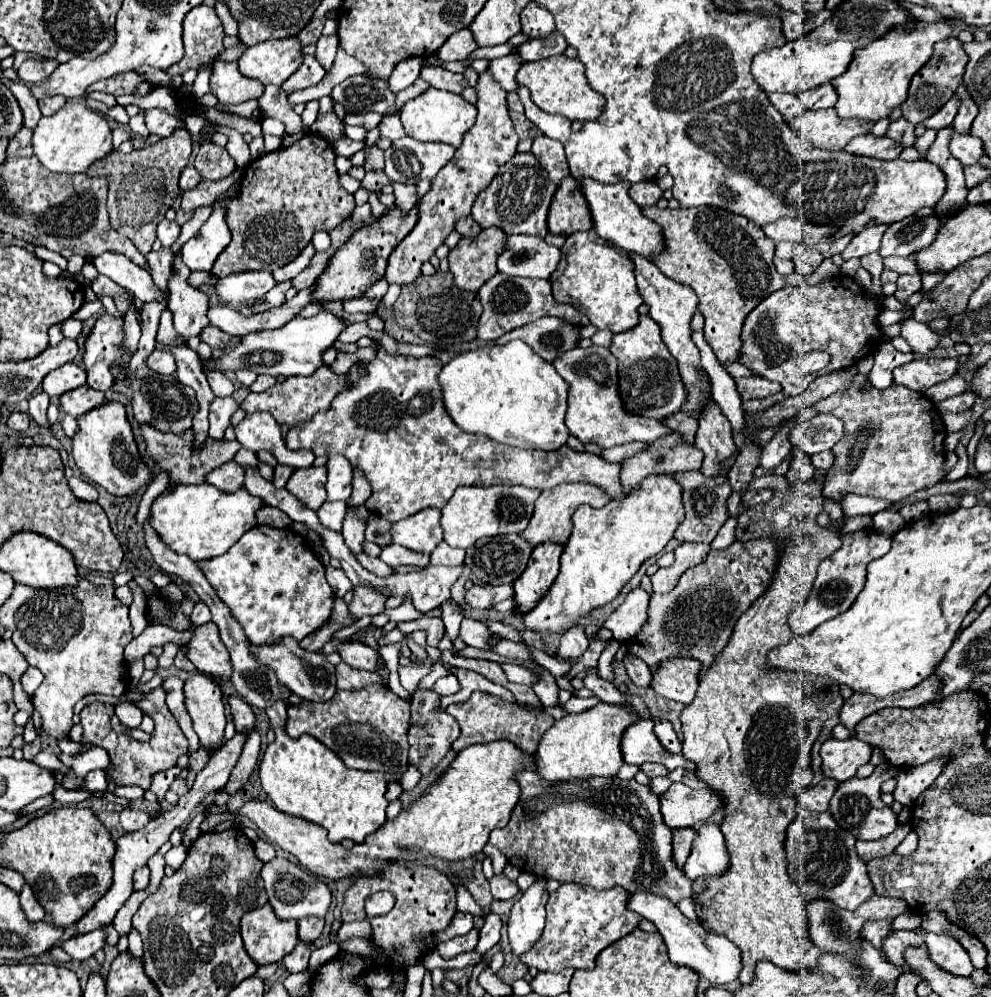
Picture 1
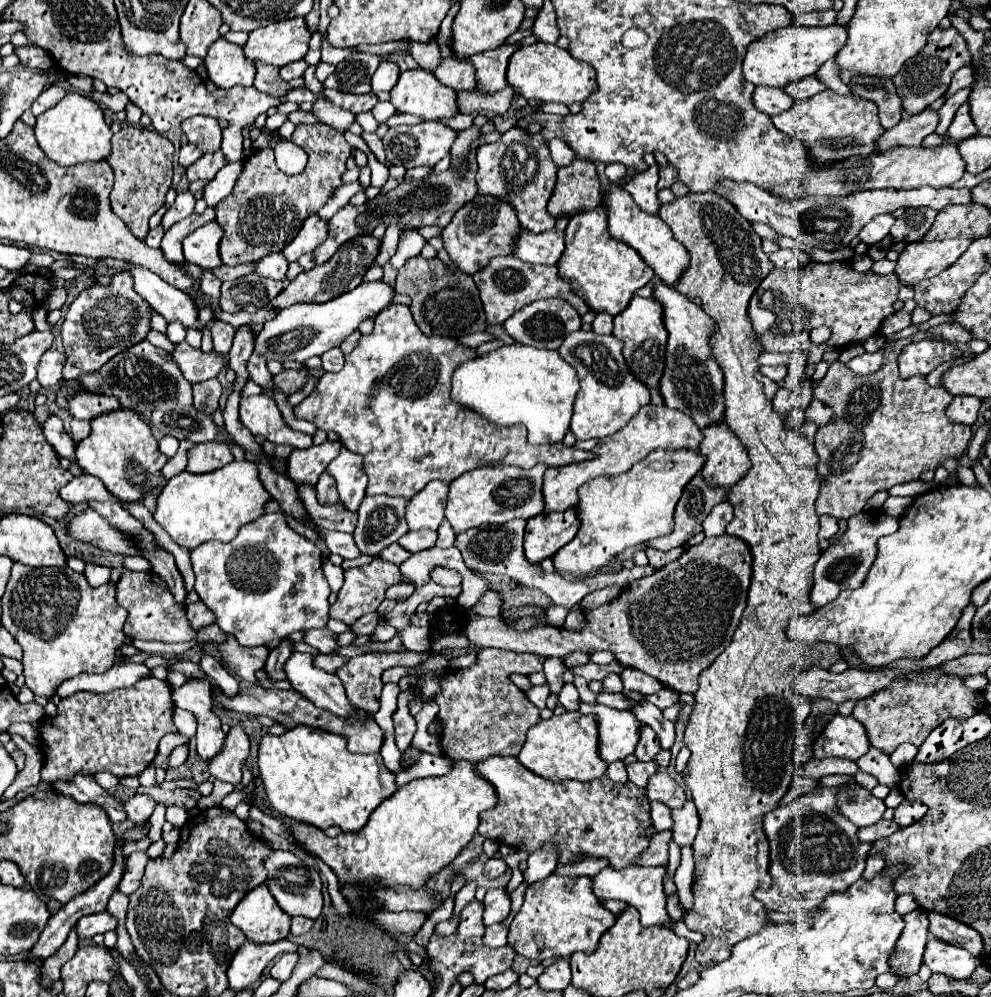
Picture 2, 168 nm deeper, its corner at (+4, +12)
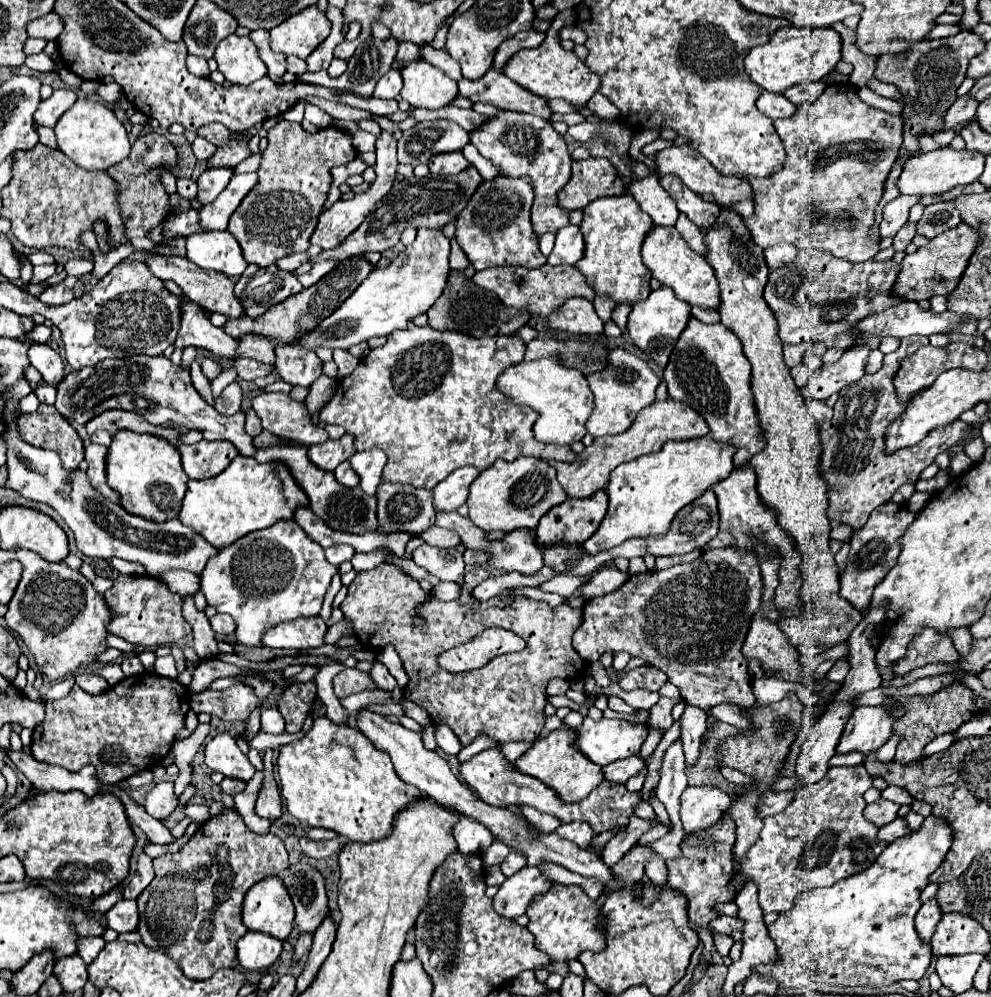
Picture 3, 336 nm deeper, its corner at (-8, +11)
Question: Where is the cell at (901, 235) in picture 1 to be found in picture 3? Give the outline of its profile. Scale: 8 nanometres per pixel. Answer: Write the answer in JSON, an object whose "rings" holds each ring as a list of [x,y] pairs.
{"rings":[[[937,203],[937,205],[925,207],[925,213],[917,223],[917,233],[927,239],[933,239],[939,233],[943,233],[945,229],[951,229],[959,223],[961,223],[961,215],[951,203],[947,203],[947,205]]]}

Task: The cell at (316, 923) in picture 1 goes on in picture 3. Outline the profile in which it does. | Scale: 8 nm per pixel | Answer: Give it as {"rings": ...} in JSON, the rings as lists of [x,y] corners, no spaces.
{"rings":[[[303,933],[301,937],[299,937],[299,941],[295,943],[295,959],[299,959],[299,957],[303,957],[303,955],[307,955],[309,951],[311,951],[311,943],[313,943],[313,935],[309,935],[309,933]]]}

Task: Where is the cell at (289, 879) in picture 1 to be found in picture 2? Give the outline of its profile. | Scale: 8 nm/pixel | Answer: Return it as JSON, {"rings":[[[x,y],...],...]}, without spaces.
{"rings":[[[277,850],[273,852],[267,860],[265,860],[265,868],[269,872],[269,878],[267,878],[267,886],[273,894],[273,898],[277,900],[277,904],[281,906],[281,910],[285,914],[289,914],[291,918],[293,916],[305,916],[305,918],[311,918],[315,920],[319,914],[321,914],[321,908],[323,908],[323,896],[321,896],[321,878],[319,878],[319,872],[313,870],[313,868],[307,868],[303,864],[295,864],[297,858],[295,854],[291,852],[283,852],[283,850]]]}

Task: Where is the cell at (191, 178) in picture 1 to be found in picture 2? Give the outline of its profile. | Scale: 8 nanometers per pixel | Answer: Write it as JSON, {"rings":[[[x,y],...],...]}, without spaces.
{"rings":[[[185,144],[181,146],[181,152],[179,152],[179,164],[181,166],[191,166],[195,160],[199,160],[203,156],[203,152],[199,148],[195,148],[193,144]]]}

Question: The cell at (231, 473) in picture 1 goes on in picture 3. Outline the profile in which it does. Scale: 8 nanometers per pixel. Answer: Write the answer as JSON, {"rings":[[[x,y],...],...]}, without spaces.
{"rings":[[[199,441],[195,445],[179,445],[179,453],[181,453],[181,463],[185,473],[191,479],[207,479],[207,477],[215,477],[217,473],[221,473],[235,455],[239,455],[239,451],[235,449],[235,445],[231,445],[229,441]]]}

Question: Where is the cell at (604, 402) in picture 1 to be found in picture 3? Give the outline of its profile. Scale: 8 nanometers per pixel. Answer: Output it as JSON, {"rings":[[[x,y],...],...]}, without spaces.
{"rings":[[[623,347],[609,349],[607,365],[601,371],[587,375],[587,381],[595,395],[595,407],[593,407],[593,413],[587,419],[585,427],[593,437],[619,435],[619,433],[627,431],[631,427],[633,419],[637,417],[637,413],[655,401],[655,391],[661,383],[661,379],[649,369],[649,365],[641,357],[629,353]]]}

